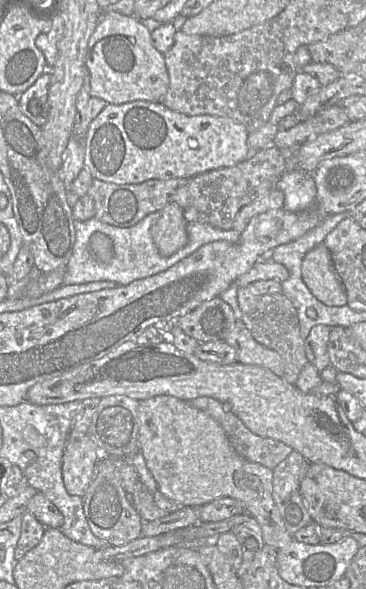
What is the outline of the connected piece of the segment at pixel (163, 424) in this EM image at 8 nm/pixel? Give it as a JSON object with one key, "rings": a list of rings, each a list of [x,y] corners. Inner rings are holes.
{"rings":[[[160,395],[140,401],[138,420],[139,449],[165,497],[191,507],[231,497],[242,502],[246,513],[259,523],[265,545],[278,551],[292,542],[294,537],[287,531],[272,497],[273,470],[241,457],[210,415],[187,401]]]}

